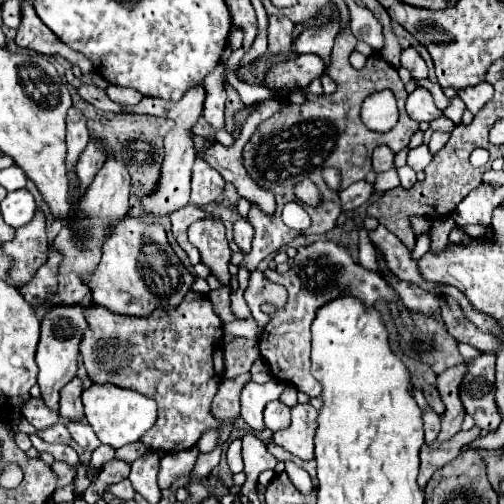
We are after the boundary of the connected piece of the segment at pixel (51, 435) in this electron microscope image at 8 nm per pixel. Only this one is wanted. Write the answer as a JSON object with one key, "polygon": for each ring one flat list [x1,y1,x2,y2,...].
{"polygon":[[63,421,55,423,53,427,47,427,47,429,39,431,37,435,43,437,45,441,49,441,49,443,71,443,71,435,69,435,69,431,67,431]]}

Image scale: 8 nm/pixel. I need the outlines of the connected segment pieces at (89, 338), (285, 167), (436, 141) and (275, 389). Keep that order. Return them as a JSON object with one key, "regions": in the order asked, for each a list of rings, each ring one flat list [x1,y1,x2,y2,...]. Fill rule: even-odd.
{"regions":[[[189,291,183,303,169,311,153,311,149,317,113,313,101,305,87,305,87,329,79,353,93,383,113,383,155,399,159,405,157,423,141,441,157,451,185,451,197,445,199,437,221,425,211,415,211,401,223,381,215,365,223,365,223,323,211,311,207,295]],[[350,24,346,25,335,38,333,53,331,53,331,67,327,69,327,75,331,79,335,79,335,83,337,83,335,93,313,95,311,97,313,103,303,103,303,105,289,103,289,105,285,105,279,113,275,113,271,119,263,121,257,127,257,131,253,133,253,137,247,141,245,149,243,149,245,169,249,171,253,181,257,181,263,189,271,189,277,197,277,211,273,217,267,217,259,211,255,215,251,215,251,223,255,229,253,249,251,249,251,255,243,257,243,261,239,263,239,267,253,271,249,277,249,287,245,291,245,301,247,301,247,305,249,305,259,327,267,325,267,315,263,315,261,303,267,301,267,303,275,303,275,307,281,307,287,301,285,295,279,295,279,293,285,293,285,289,281,285,267,281,263,271,261,269,255,271,255,267,259,265,259,261,263,257,279,251,281,247,285,247,287,243,291,243,297,237,297,233,281,221,283,205,289,201,295,201,295,197,293,197,295,183,299,183,301,179,307,177,319,185,319,191,323,195,323,203,317,209,305,207,307,213,311,215,311,221,313,221,305,233,327,233,335,227,335,219,341,213,341,201,339,201,339,193,331,191,325,185,321,171,325,167,337,167,341,171,341,179,343,179,341,189,345,189,351,183,365,179,365,175,371,171,371,153,377,145,387,145,393,153,399,153,401,149,407,147,409,139,419,129,419,125,411,117,405,117,407,91,405,91,403,81,399,79,397,71,381,55,371,55,367,59,367,65,359,71,351,67,349,56,352,52,352,46,355,46,357,42,358,40,351,33],[383,89,391,89,395,99,399,101,399,121,391,131,375,133,363,125,363,121,359,117,359,109,361,109,361,103,365,101,367,95,371,95,375,91,383,91]],[[435,132,433,133,430,142,428,144,430,151,432,154,437,153,443,145,449,140,450,134,449,133,442,133,442,132]],[[249,381,241,391,241,417,249,425,253,433,265,431,263,423,263,409,269,401,275,401,281,397,285,389,283,381,267,381,263,385]]]}

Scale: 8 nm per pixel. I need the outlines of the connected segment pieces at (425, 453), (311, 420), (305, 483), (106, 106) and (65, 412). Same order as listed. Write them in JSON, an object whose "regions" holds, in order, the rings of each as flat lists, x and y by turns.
{"regions":[[[473,427,469,431,459,431,449,441,433,441,431,445,423,443,421,455,419,455,421,457,421,469,419,469,419,479,417,479,419,487,423,489,437,469,453,461,461,453,461,447,475,441,477,437,479,437,479,429]],[[295,405,291,409,291,425,273,435,273,441,303,461,315,457,313,437,317,431,317,411,311,405]],[[285,461,285,473,293,479,295,487,299,487,299,491,303,493,311,493,313,491,313,483,307,471,303,471,301,467,297,467,293,461]],[[81,85,77,91,79,91,79,95,81,95,81,97,83,97,87,103,91,103,93,107,97,107,97,109,101,109,101,111,123,113,121,105,113,103,113,101,107,97,107,93,105,93,103,89,95,87,95,85]],[[79,377,71,379,61,391,61,417,71,421,71,419,81,419,83,417,83,405,81,405,81,393,83,393,83,383]]]}

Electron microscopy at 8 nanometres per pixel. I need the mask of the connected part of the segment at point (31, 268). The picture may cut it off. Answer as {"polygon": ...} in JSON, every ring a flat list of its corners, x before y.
{"polygon":[[41,211,35,217,15,231,15,237,1,245,3,253,11,259,11,269,7,277,15,287,27,285,35,271,47,261,49,245,45,237,45,217]]}

